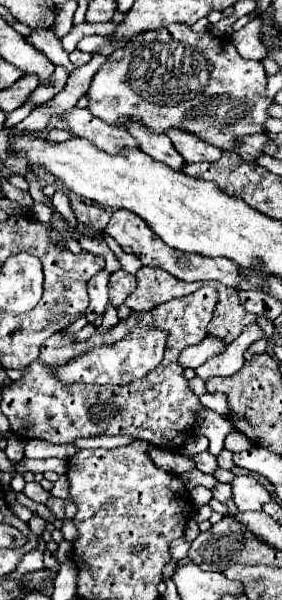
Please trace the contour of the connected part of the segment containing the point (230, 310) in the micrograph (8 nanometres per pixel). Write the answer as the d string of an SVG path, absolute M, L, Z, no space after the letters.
M215 284L215 288L219 294L219 300L215 306L213 320L207 326L207 332L209 336L221 336L225 344L229 344L237 338L239 326L249 326L257 322L257 316L243 310L235 288L229 288L223 284Z

